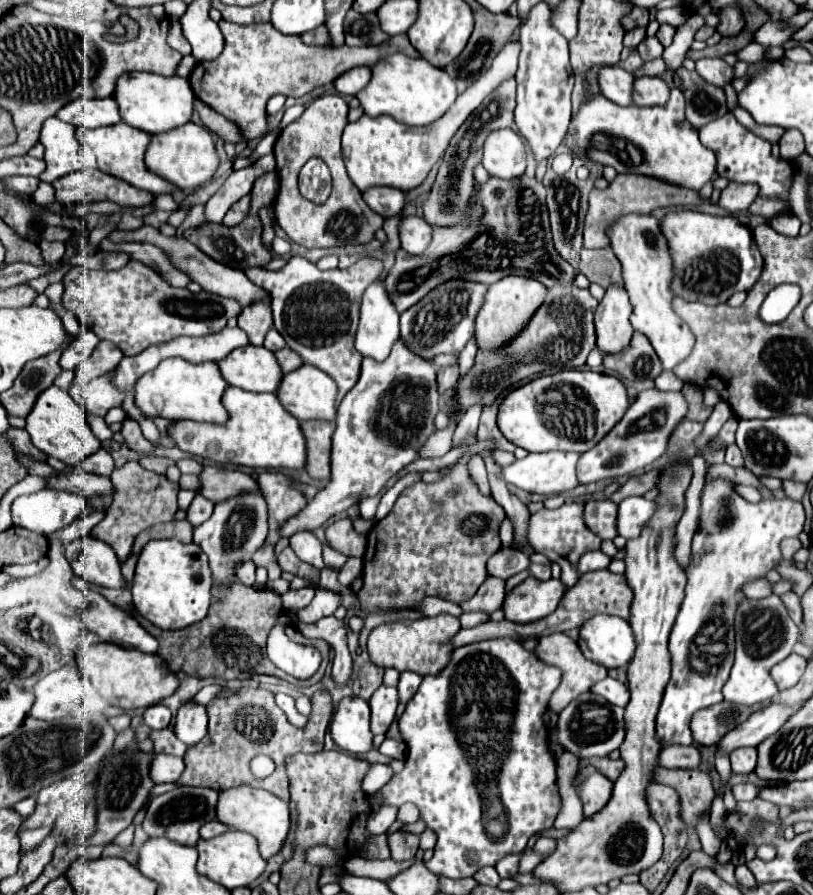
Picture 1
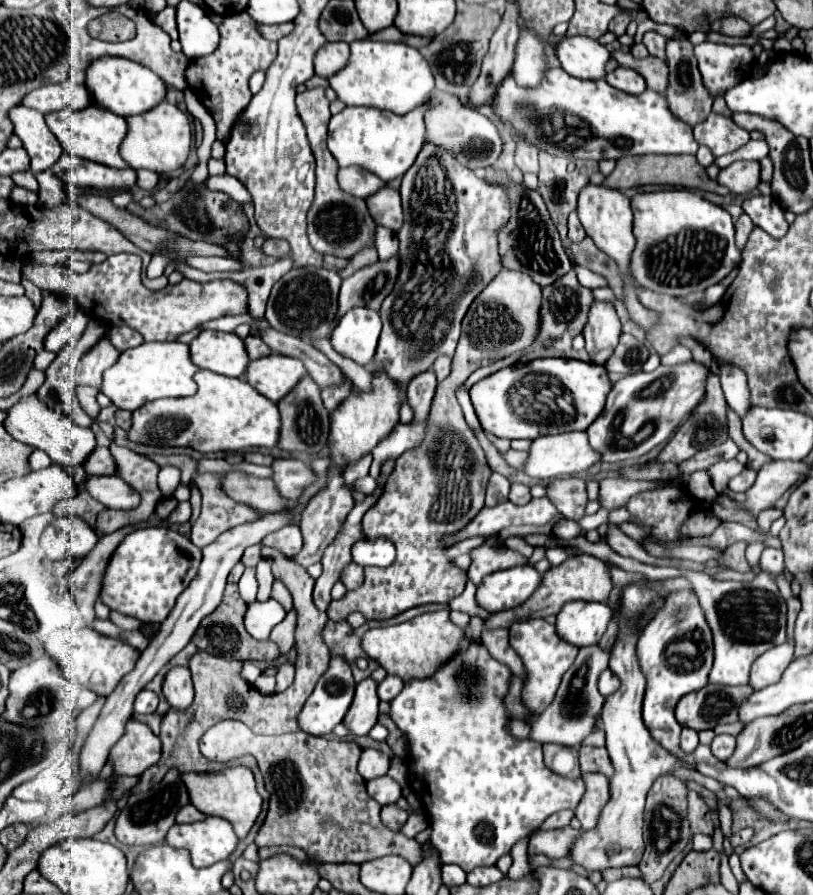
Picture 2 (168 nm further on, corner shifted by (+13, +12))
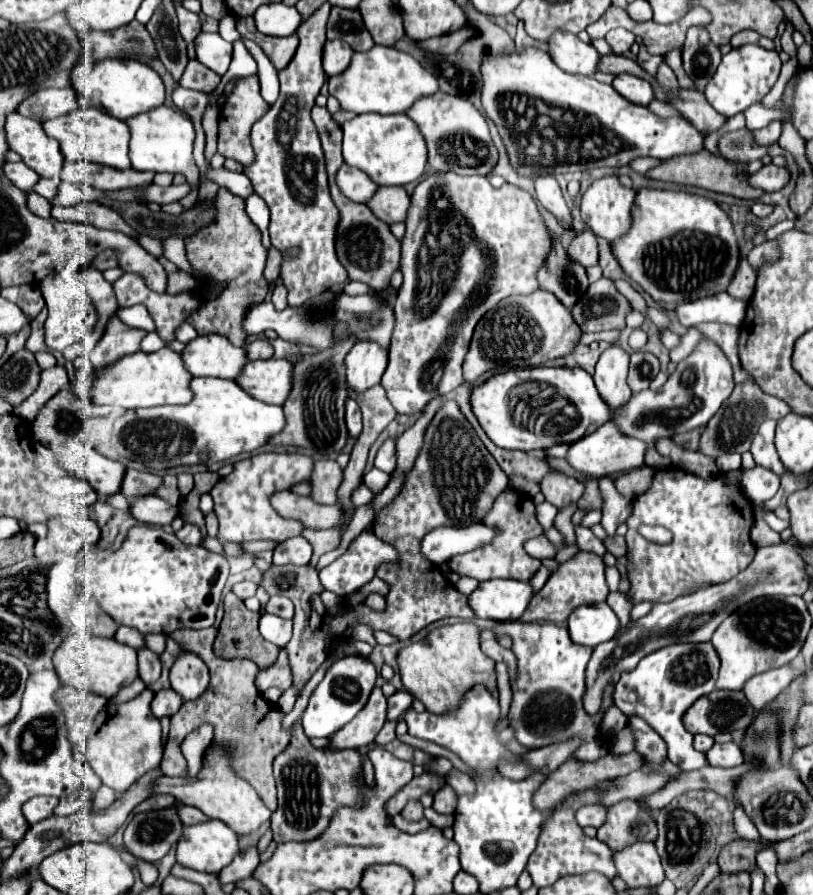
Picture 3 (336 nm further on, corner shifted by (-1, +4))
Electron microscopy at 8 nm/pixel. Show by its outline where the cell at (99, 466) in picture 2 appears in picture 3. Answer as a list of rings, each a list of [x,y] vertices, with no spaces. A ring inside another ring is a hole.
[[[128,470],[122,482],[122,494],[130,498],[138,498],[144,494],[154,494],[156,486],[160,486],[162,478],[150,472],[138,472],[138,470]]]

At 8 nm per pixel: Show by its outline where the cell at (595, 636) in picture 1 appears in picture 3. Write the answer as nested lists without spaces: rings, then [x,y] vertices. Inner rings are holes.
[[[608,604],[580,606],[568,618],[568,632],[572,642],[582,646],[598,646],[608,642],[618,632],[620,622]]]

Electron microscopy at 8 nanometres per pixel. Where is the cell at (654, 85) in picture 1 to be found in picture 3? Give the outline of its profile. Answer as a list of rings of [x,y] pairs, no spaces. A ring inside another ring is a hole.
[[[618,74],[614,78],[614,82],[612,82],[612,88],[620,96],[624,96],[626,100],[630,100],[632,104],[640,104],[640,106],[646,106],[654,98],[650,82],[640,80],[636,76],[630,76],[630,74]]]

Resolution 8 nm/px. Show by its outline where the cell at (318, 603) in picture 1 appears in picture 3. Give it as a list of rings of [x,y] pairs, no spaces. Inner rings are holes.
[[[282,650],[274,662],[274,666],[270,668],[264,668],[262,670],[262,676],[260,676],[260,670],[258,670],[258,676],[256,676],[256,686],[260,692],[276,686],[280,688],[282,692],[286,692],[290,686],[292,686],[292,674],[290,674],[290,668],[288,668],[288,658],[286,658],[286,650]]]

